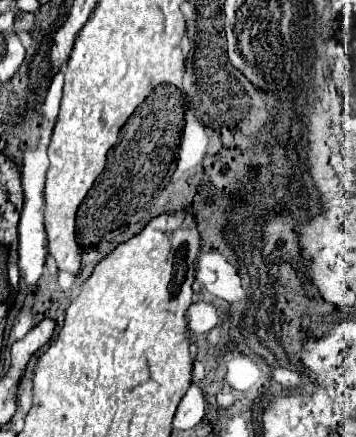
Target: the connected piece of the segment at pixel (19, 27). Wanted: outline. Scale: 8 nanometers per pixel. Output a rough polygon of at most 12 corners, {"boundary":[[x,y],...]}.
{"boundary":[[19,12],[15,32],[31,32],[33,16]]}

